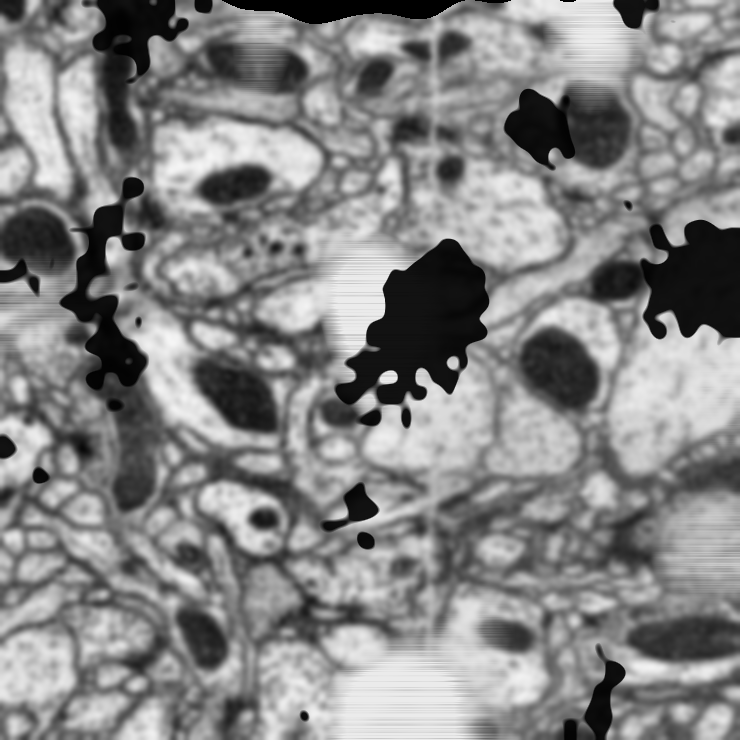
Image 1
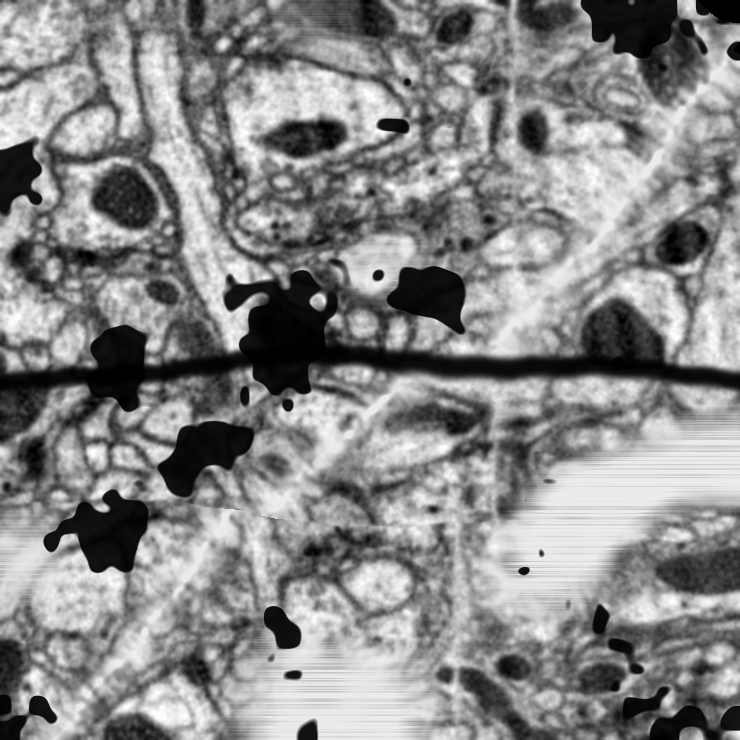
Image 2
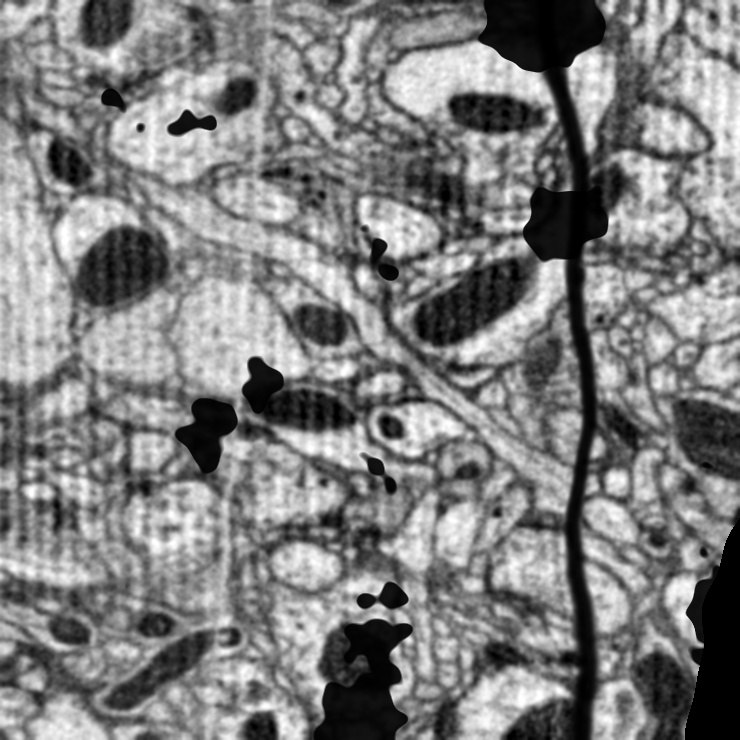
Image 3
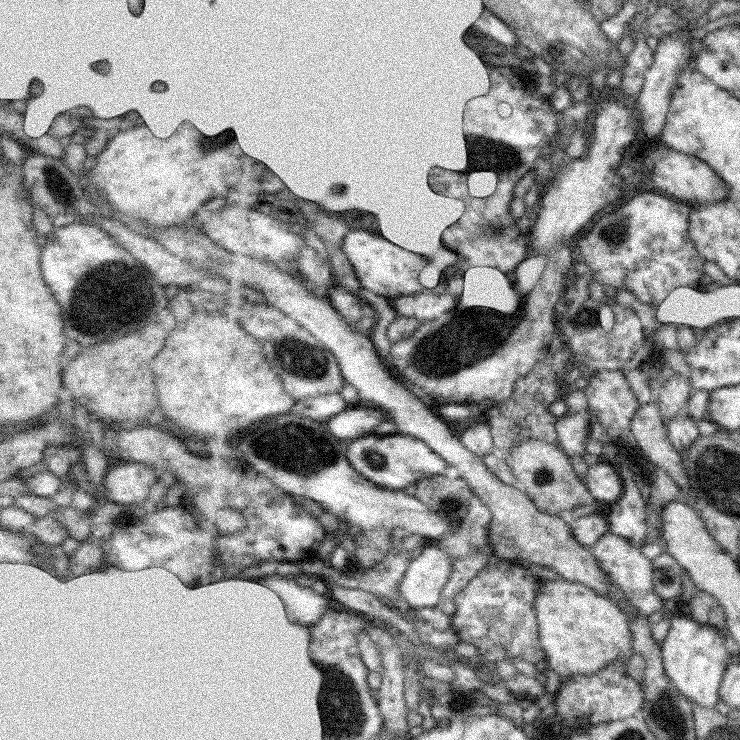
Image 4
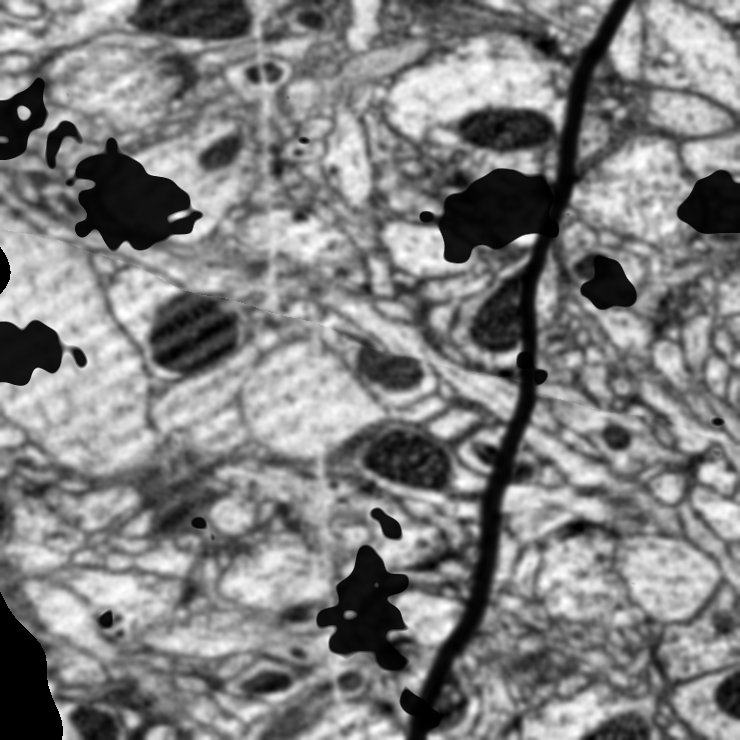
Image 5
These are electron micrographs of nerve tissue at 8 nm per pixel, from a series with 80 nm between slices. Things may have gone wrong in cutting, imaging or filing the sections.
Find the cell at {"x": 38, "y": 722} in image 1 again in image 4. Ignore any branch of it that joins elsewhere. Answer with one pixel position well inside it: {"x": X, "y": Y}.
{"x": 582, "y": 632}

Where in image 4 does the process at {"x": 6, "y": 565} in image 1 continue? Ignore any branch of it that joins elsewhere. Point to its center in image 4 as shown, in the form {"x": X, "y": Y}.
{"x": 665, "y": 491}

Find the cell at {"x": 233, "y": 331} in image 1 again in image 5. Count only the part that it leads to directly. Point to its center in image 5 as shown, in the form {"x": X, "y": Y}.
{"x": 437, "y": 292}

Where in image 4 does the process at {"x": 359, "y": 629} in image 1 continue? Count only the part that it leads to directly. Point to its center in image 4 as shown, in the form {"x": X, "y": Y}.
{"x": 290, "y": 608}

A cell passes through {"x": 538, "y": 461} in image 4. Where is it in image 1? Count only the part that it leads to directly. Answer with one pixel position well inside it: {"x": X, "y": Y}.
{"x": 85, "y": 509}

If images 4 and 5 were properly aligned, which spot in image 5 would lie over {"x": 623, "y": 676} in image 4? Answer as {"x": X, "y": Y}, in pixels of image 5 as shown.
{"x": 727, "y": 624}

